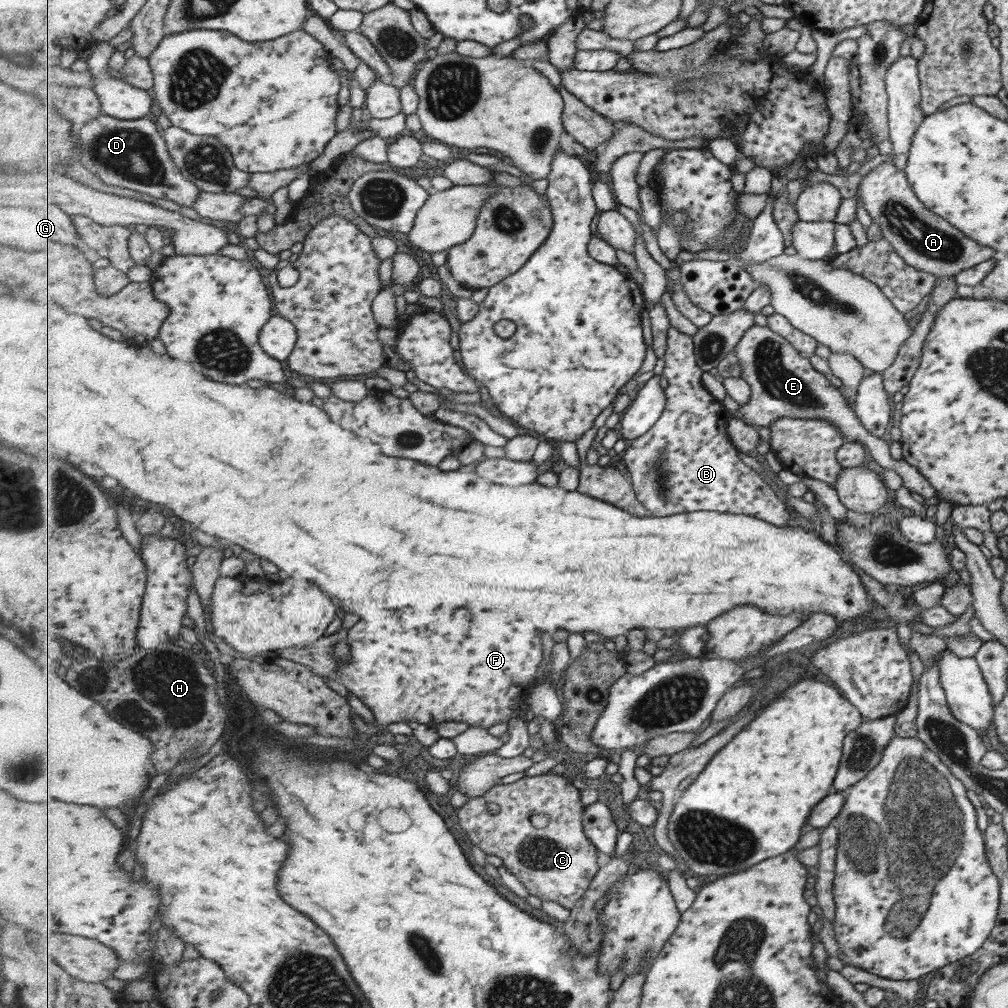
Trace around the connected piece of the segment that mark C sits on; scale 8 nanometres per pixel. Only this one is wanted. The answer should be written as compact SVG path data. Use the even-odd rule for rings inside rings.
M547 772L544 775L522 777L509 784L497 784L481 797L469 798L457 810L458 820L472 844L478 846L487 855L495 855L524 885L528 894L542 900L551 900L571 911L576 907L584 892L592 887L599 874L599 851L587 836L583 824L586 806L581 802L581 790L573 786L572 781L564 775ZM535 814L547 814L548 825L535 828L531 818Z

